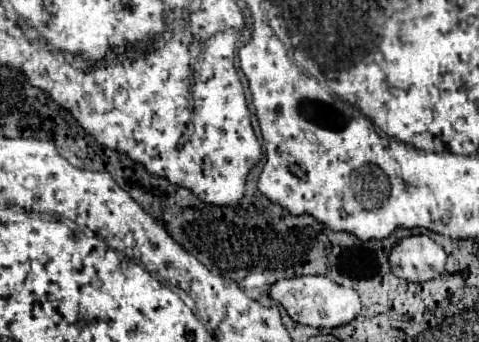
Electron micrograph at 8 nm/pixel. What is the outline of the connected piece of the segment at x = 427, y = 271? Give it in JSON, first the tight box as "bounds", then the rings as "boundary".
{"bounds":[389,235,447,283],"boundary":[[[413,235],[405,237],[393,247],[389,263],[391,271],[401,279],[423,283],[439,277],[445,271],[447,255],[443,247],[427,235]]]}

